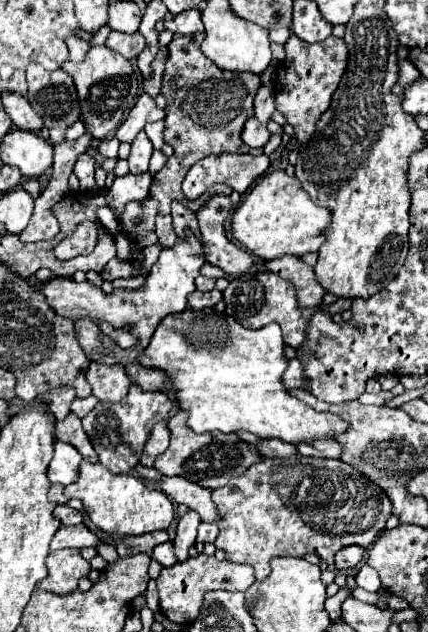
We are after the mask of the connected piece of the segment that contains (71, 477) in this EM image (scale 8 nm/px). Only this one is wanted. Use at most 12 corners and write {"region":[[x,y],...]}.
{"region":[[68,443],[54,445],[48,467],[52,483],[78,479],[82,455]]}

